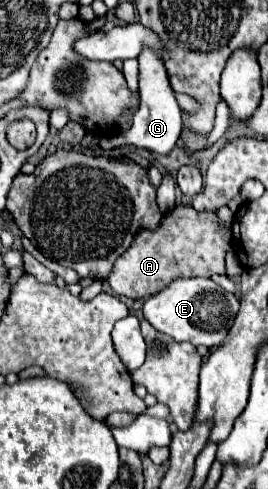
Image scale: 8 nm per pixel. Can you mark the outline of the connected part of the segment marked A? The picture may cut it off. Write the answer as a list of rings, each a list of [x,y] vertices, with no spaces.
[[[183,204],[175,206],[163,214],[157,230],[143,228],[135,236],[131,248],[115,260],[107,282],[115,294],[137,300],[163,290],[179,276],[211,278],[213,274],[225,274],[225,252],[231,248],[231,240],[231,230],[221,226],[215,212],[197,212],[193,206]]]

